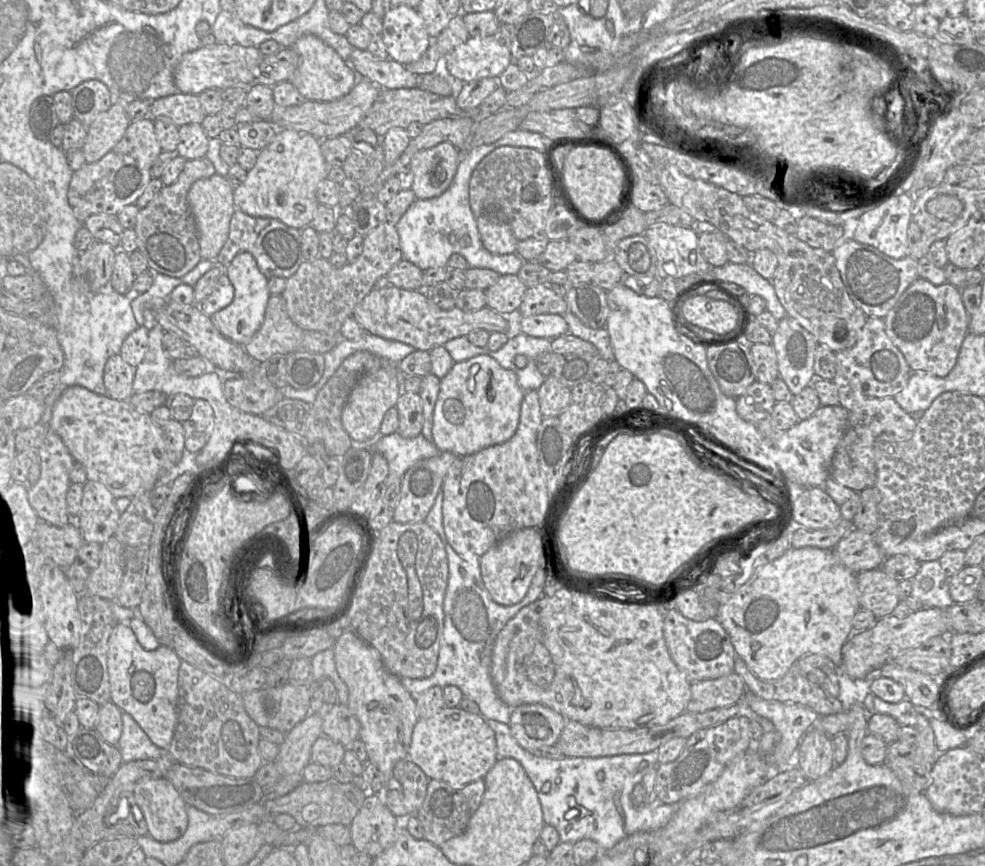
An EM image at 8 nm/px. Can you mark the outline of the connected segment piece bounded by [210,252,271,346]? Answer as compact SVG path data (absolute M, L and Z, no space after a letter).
M247 252L237 254L224 268L234 287L234 298L230 305L210 316L215 327L227 339L239 345L246 345L260 329L265 318L266 306L271 296L268 278L259 270L254 257Z

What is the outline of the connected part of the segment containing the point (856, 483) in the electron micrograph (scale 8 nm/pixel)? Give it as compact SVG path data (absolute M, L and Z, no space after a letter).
M893 397L866 399L860 406L848 411L848 426L831 461L831 478L855 492L873 487L877 468L874 459L874 441L882 433L892 433L902 440L914 434L917 421Z

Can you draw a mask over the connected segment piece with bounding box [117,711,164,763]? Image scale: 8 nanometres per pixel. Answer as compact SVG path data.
M122 711L122 734L117 743L123 763L159 758L164 750L156 746L136 720Z

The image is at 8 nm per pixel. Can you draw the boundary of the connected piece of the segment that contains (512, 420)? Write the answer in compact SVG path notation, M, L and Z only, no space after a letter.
M489 355L454 363L441 379L433 409L433 444L440 452L465 457L508 441L517 430L524 395L515 372L503 368Z

